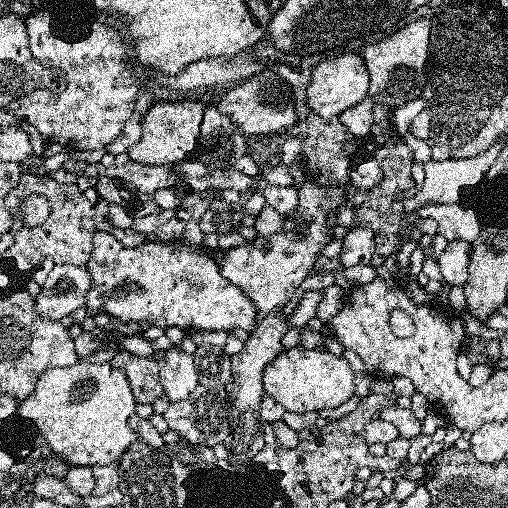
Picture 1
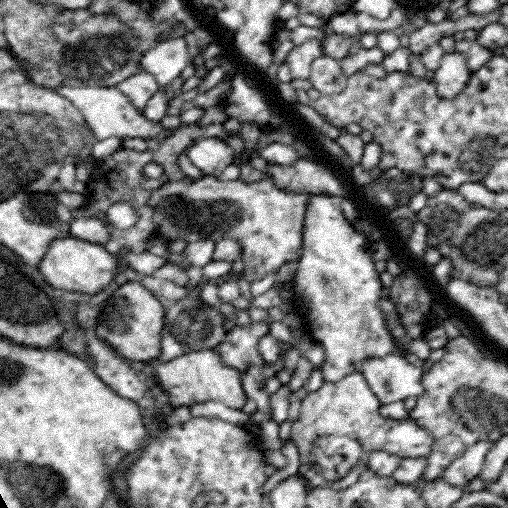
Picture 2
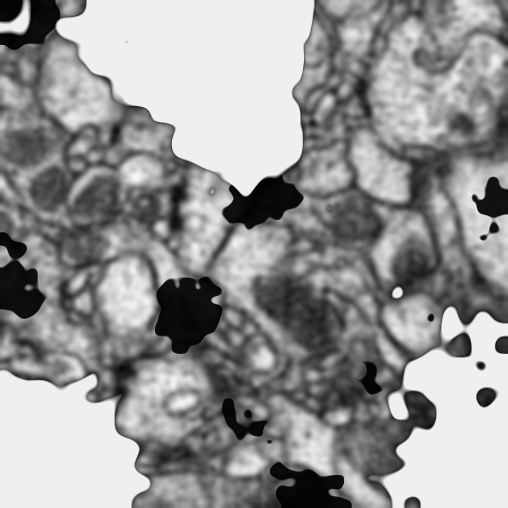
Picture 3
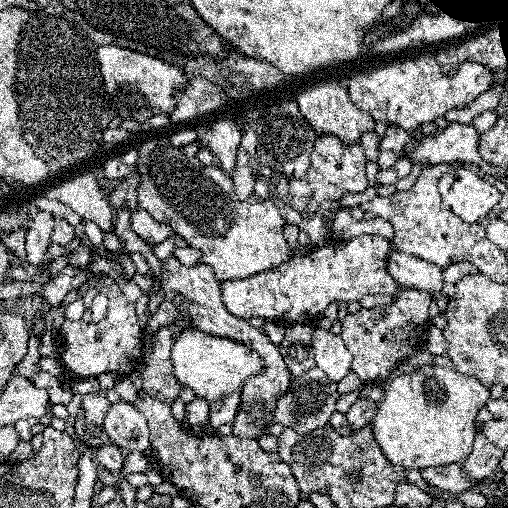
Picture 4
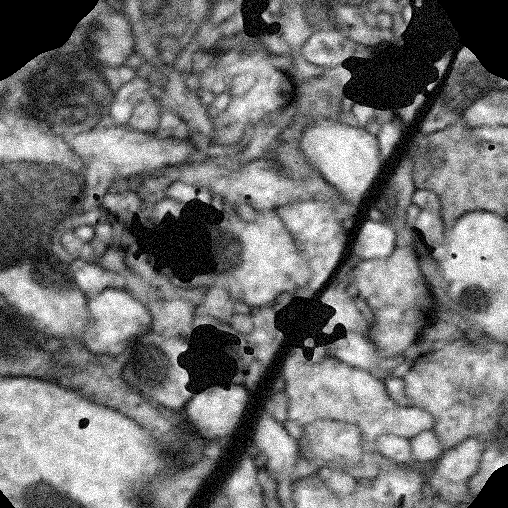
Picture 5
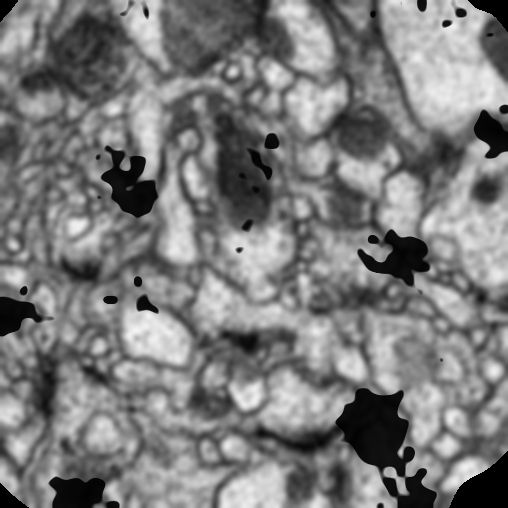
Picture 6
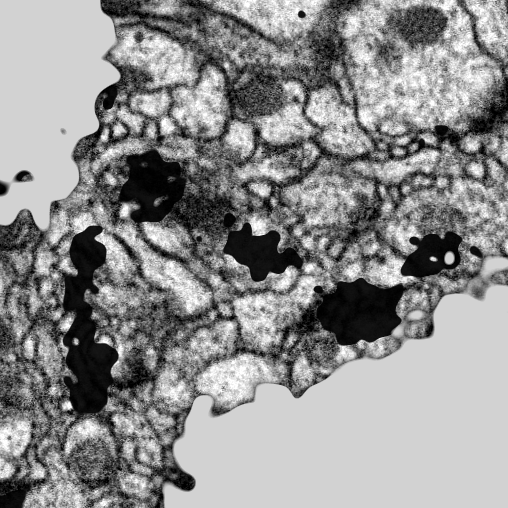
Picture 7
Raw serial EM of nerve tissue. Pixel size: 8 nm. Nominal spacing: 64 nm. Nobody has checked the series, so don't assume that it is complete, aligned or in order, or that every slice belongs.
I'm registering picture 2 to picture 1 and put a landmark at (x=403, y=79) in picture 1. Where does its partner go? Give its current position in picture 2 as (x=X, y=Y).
(x=33, y=206)

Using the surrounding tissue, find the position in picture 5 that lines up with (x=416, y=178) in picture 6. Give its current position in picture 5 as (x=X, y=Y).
(x=195, y=426)

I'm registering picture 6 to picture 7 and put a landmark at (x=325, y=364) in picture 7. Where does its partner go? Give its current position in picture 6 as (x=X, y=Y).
(x=235, y=384)

